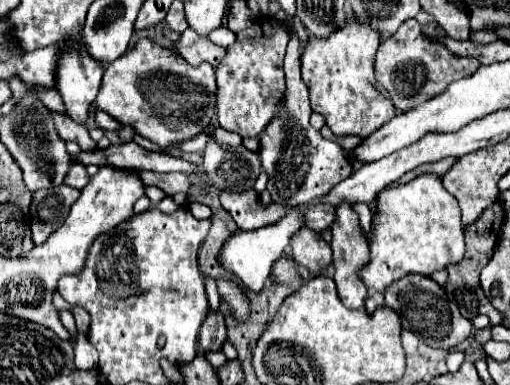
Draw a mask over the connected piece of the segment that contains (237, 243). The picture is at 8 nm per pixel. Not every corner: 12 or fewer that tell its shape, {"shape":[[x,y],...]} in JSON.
{"shape":[[296,209],[274,225],[236,231],[224,269],[256,293],[304,225]]}

